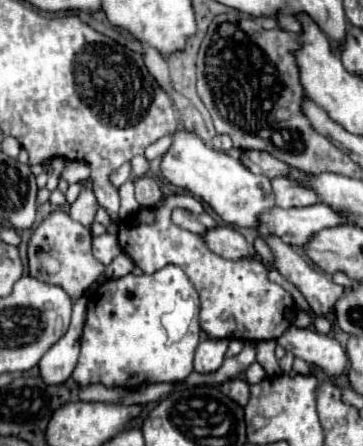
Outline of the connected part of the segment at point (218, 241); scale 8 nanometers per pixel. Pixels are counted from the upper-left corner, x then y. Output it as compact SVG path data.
M220 226L218 230L210 230L210 234L204 234L204 238L210 250L214 250L222 258L240 260L256 256L254 244L250 244L240 232L236 232L230 226Z

